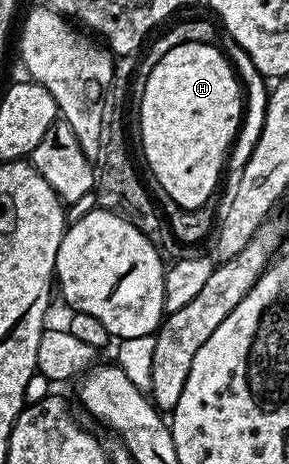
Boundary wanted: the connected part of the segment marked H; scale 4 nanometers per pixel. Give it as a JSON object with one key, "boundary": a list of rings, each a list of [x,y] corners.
{"boundary":[[[213,42],[204,43],[185,43],[184,45],[176,45],[176,49],[172,49],[169,53],[164,53],[164,57],[160,57],[160,61],[156,61],[156,69],[152,69],[152,73],[148,73],[148,81],[144,85],[144,93],[138,104],[136,118],[138,118],[138,127],[142,130],[142,155],[146,158],[149,174],[156,177],[156,181],[160,181],[160,185],[164,185],[164,190],[172,197],[172,201],[184,205],[186,211],[196,211],[207,206],[206,203],[214,195],[214,190],[218,187],[218,178],[222,175],[222,162],[226,159],[226,150],[230,147],[230,142],[234,139],[234,134],[238,131],[238,122],[242,119],[242,91],[238,88],[238,79],[230,72],[230,63],[214,48]]]}

